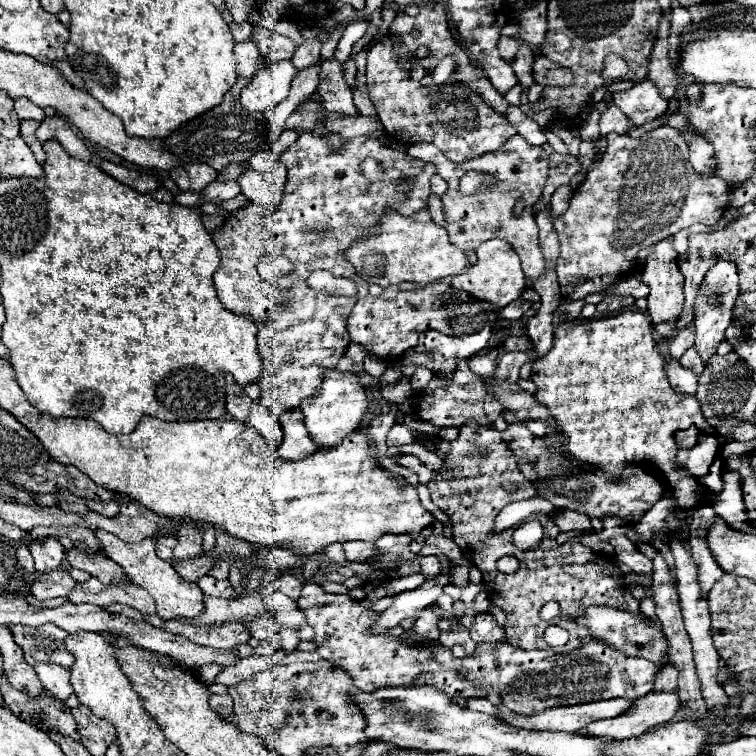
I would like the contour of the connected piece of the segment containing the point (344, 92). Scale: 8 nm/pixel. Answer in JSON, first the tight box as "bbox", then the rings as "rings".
{"bbox":[318,60,358,116],"rings":[[[323,60],[320,67],[318,92],[324,94],[324,108],[340,116],[358,114],[352,100],[352,88],[344,80],[342,64],[336,60]]]}

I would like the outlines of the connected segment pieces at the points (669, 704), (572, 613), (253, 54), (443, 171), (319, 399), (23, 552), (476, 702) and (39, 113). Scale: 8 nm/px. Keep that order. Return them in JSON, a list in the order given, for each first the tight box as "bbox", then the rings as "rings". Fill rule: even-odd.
[{"bbox":[586,690,680,738],"rings":[[[676,690],[672,692],[650,692],[632,702],[628,712],[622,712],[610,720],[598,720],[586,726],[592,736],[606,738],[634,738],[656,726],[662,726],[674,718],[680,708],[680,696]]]},{"bbox":[482,528,640,650],"rings":[[[548,528],[546,538],[553,540],[553,544],[545,546],[540,542],[539,544],[542,548],[525,550],[524,554],[520,554],[522,560],[517,558],[520,562],[519,568],[522,570],[516,570],[514,574],[504,576],[504,580],[497,582],[495,578],[492,578],[493,574],[490,574],[488,578],[482,574],[485,591],[490,596],[488,598],[491,603],[506,612],[506,624],[504,624],[506,642],[516,646],[516,648],[522,648],[522,650],[548,650],[548,648],[552,648],[552,646],[548,646],[544,642],[544,630],[550,624],[562,626],[564,630],[570,632],[570,642],[566,644],[566,650],[576,650],[576,648],[584,646],[586,642],[594,640],[590,630],[584,628],[584,626],[578,626],[574,620],[568,620],[568,618],[582,616],[588,606],[610,606],[610,608],[618,608],[618,610],[628,610],[632,614],[640,614],[640,608],[638,608],[640,602],[630,592],[626,592],[624,574],[620,572],[620,568],[608,554],[604,553],[603,555],[583,546],[577,538],[572,538],[563,545],[557,544],[556,537],[558,533],[560,533],[558,528]]]},{"bbox":[234,38,260,78],"rings":[[[252,38],[246,42],[236,42],[234,56],[238,60],[238,76],[252,78],[254,72],[258,70],[258,62],[260,62],[260,52],[258,52],[256,44],[252,42]]]},{"bbox":[408,136,548,282],"rings":[[[514,136],[504,144],[504,148],[496,152],[482,154],[478,158],[466,160],[462,164],[450,162],[434,144],[430,142],[418,142],[408,148],[408,154],[412,158],[428,160],[436,166],[438,174],[448,182],[448,190],[442,196],[442,206],[444,206],[444,216],[446,216],[446,230],[450,234],[450,242],[456,244],[460,250],[476,250],[482,242],[488,238],[502,238],[506,240],[516,254],[520,256],[522,270],[526,274],[526,280],[534,282],[540,274],[544,274],[544,256],[538,246],[538,228],[534,222],[534,212],[532,206],[538,202],[542,196],[542,188],[548,178],[548,154],[544,152],[542,146],[532,146],[528,144],[522,136]],[[466,170],[478,170],[482,174],[494,174],[496,182],[490,184],[486,190],[476,192],[476,196],[462,196],[460,194],[460,178]],[[522,198],[526,202],[526,210],[522,212],[520,218],[512,216],[512,208],[516,200]]]},{"bbox":[300,370,368,448],"rings":[[[328,370],[328,372],[324,372],[322,386],[318,388],[318,392],[312,394],[310,398],[306,398],[300,404],[300,410],[304,412],[304,422],[306,422],[306,428],[312,436],[312,440],[316,440],[316,444],[320,448],[326,448],[326,446],[338,444],[344,436],[352,434],[358,428],[360,420],[364,418],[364,414],[368,410],[368,392],[358,376],[358,372]]]},{"bbox":[16,546,34,572],"rings":[[[20,546],[18,552],[16,552],[16,558],[18,558],[18,564],[26,570],[26,572],[34,572],[34,560],[32,560],[32,554],[26,550],[26,546]]]},{"bbox":[467,698,496,715],"rings":[[[486,698],[467,699],[467,707],[471,710],[493,715],[496,707]]]},{"bbox":[14,98,44,122],"rings":[[[20,98],[20,100],[14,102],[14,106],[16,106],[16,112],[18,112],[20,120],[38,120],[38,122],[44,120],[44,110],[38,108],[36,104],[32,104],[30,100]]]}]

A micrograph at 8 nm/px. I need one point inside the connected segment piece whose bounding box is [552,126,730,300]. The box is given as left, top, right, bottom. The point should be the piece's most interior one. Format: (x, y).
(642, 191)

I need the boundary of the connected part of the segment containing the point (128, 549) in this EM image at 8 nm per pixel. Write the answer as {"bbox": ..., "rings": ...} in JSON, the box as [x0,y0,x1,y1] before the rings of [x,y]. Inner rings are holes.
{"bbox":[94,530,204,620],"rings":[[[94,530],[94,532],[98,536],[98,540],[102,542],[102,548],[104,548],[106,556],[112,558],[114,562],[118,562],[128,572],[130,580],[134,584],[138,584],[140,588],[144,588],[156,600],[156,614],[162,620],[172,620],[176,616],[192,620],[192,618],[198,618],[204,612],[204,594],[198,588],[198,584],[184,580],[172,564],[160,560],[156,556],[156,542],[152,538],[142,540],[140,544],[128,544],[128,542],[120,542],[116,536],[112,536],[104,530]]]}

